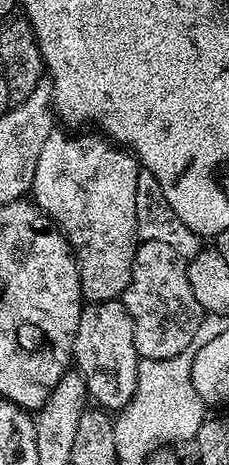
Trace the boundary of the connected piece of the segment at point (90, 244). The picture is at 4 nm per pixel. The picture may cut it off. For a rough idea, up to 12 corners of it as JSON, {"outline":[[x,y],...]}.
{"outline":[[53,130],[30,195],[84,301],[122,297],[137,247],[130,151]]}

